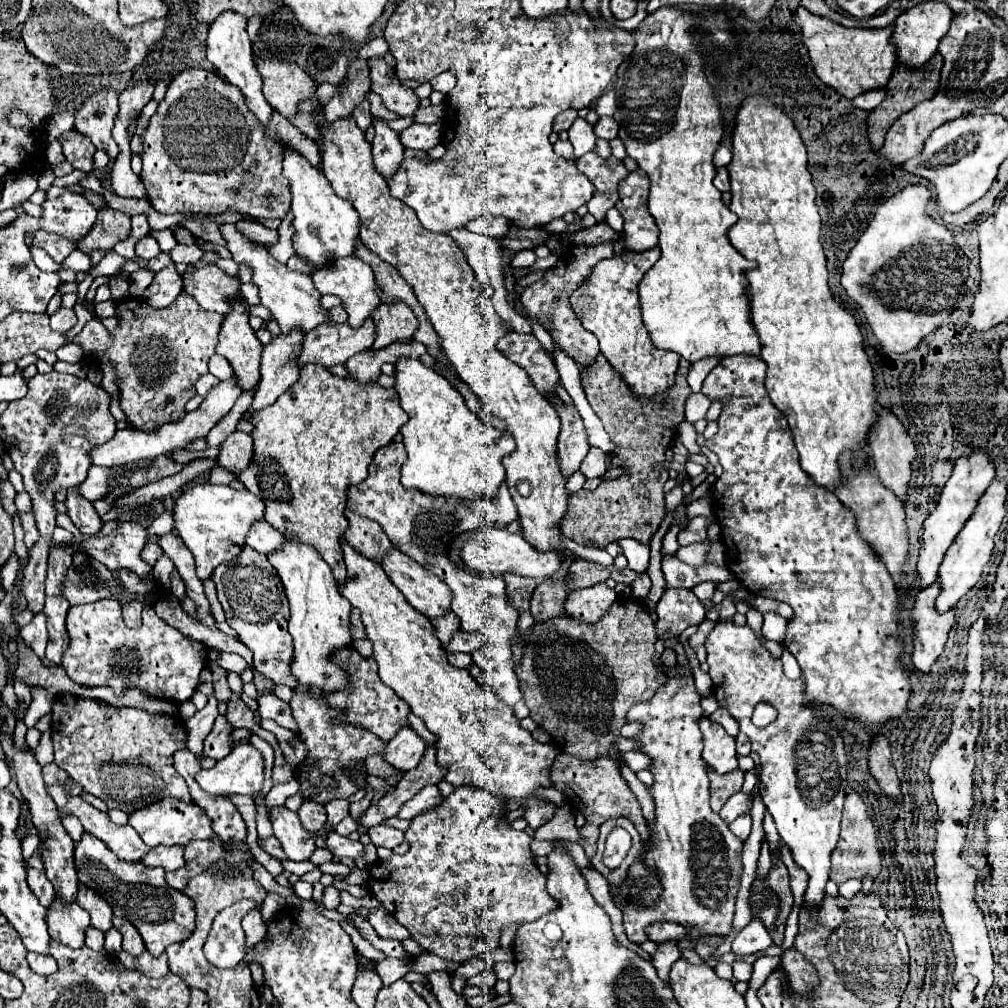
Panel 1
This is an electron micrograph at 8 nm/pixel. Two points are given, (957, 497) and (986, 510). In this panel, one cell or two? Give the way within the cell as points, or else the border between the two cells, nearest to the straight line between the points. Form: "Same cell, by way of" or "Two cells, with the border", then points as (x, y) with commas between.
Two cells, with the border (938, 576), (938, 570), (947, 549), (953, 544), (955, 537), (965, 526), (967, 519), (973, 514), (979, 499), (987, 490), (987, 487), (996, 479)

